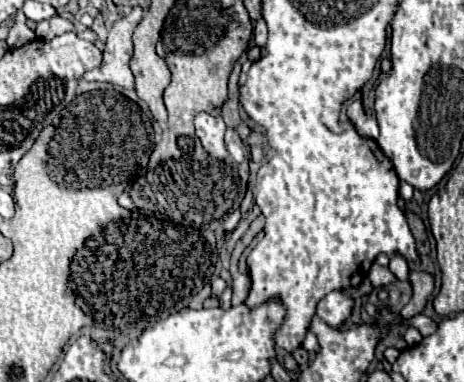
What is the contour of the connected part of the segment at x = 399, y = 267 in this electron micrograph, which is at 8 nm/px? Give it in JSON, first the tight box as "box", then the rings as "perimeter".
{"box":[390,255,410,281],"perimeter":[[[394,255],[390,259],[390,271],[400,279],[400,281],[410,281],[408,279],[408,263],[400,257],[400,255]]]}

